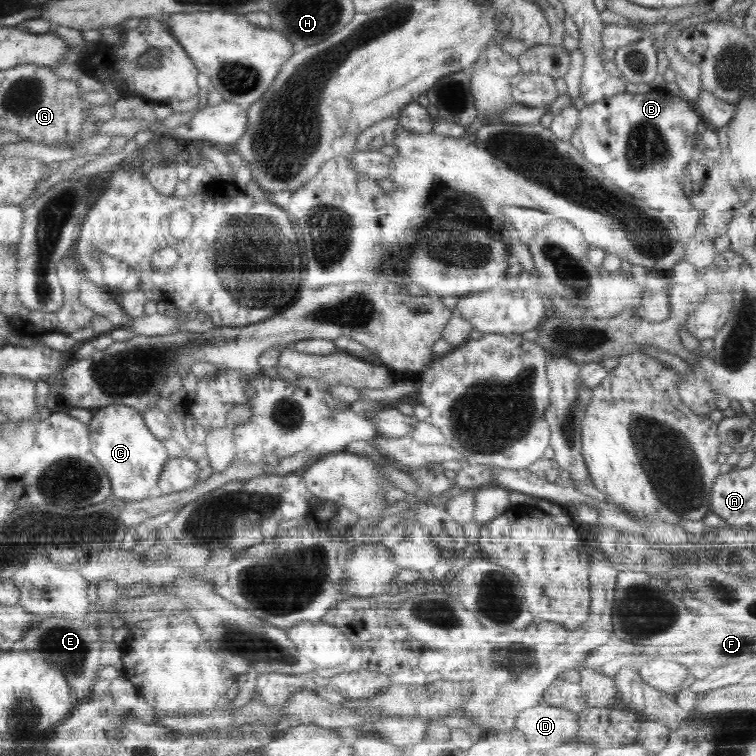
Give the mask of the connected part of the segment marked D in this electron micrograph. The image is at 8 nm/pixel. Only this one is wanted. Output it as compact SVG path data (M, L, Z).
M538 703L517 714L514 728L523 732L535 749L552 749L575 740L577 712Z

